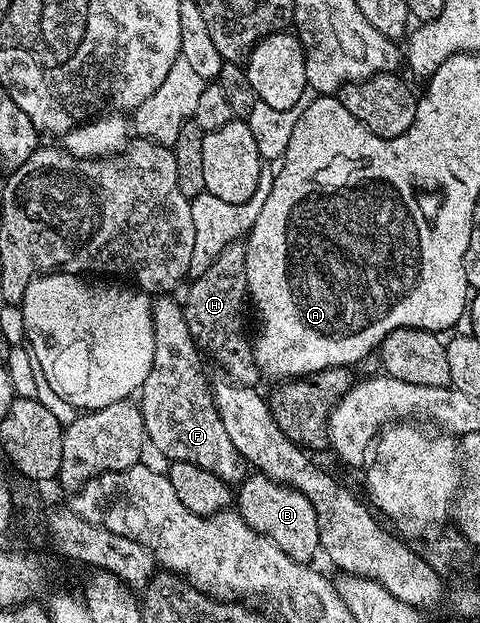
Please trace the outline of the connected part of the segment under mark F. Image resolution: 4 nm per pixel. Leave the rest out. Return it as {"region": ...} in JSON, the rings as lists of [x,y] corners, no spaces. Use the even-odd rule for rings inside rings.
{"region":[[[169,295],[152,300],[151,314],[154,327],[153,367],[146,376],[139,393],[143,426],[148,442],[166,460],[187,462],[204,467],[230,485],[242,482],[245,477],[243,456],[233,446],[216,409],[214,392],[203,373],[201,351],[195,343],[184,317],[183,306]]]}

